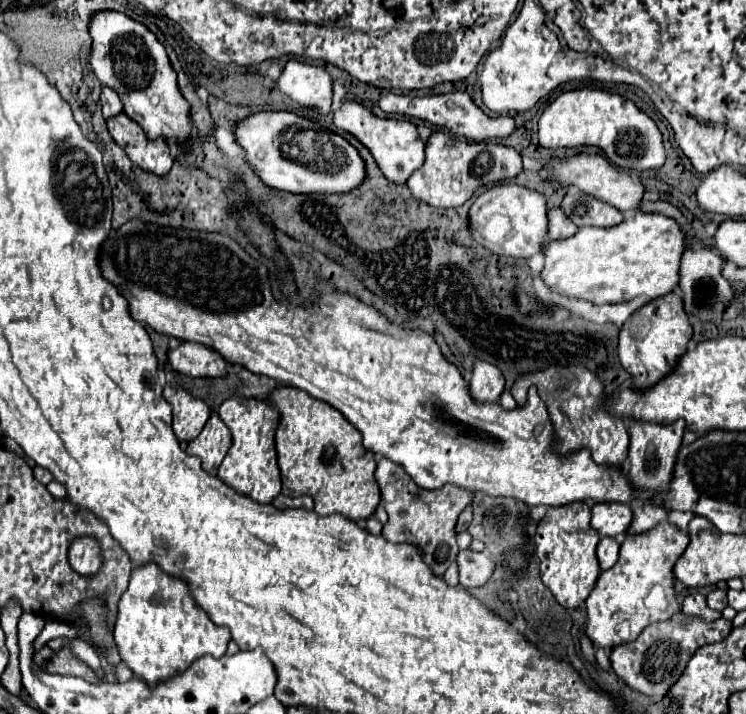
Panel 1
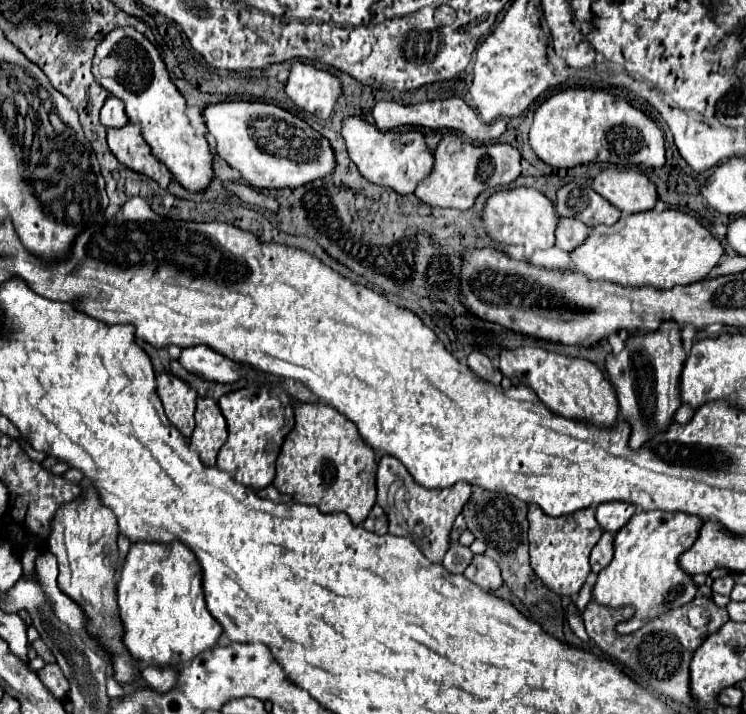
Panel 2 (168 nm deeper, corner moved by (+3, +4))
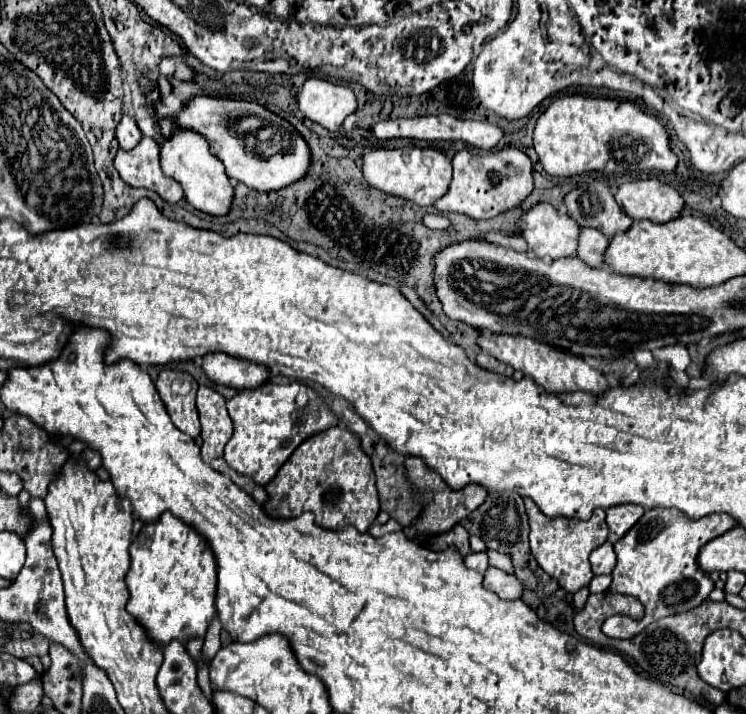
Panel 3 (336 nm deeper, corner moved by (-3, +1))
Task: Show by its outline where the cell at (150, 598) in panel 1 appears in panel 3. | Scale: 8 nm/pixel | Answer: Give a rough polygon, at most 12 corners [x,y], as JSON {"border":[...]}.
{"border":[[170,512],[130,546],[126,610],[160,646],[216,614],[206,538]]}

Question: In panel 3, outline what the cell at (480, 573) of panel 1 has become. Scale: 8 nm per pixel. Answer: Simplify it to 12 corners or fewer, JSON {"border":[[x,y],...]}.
{"border":[[492,566],[484,574],[484,588],[502,600],[518,600],[518,578]]}

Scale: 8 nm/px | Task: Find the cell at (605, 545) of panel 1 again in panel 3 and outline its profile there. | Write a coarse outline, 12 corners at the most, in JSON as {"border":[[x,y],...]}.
{"border":[[610,542],[590,554],[594,574],[610,574],[616,554]]}

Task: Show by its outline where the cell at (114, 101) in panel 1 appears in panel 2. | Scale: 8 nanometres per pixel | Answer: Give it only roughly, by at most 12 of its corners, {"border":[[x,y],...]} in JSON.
{"border":[[110,95],[100,111],[106,127],[124,127],[128,117],[120,99]]}

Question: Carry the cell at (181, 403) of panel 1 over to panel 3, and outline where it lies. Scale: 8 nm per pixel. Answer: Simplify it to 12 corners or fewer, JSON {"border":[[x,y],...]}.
{"border":[[166,368],[156,390],[174,426],[196,438],[196,380]]}

